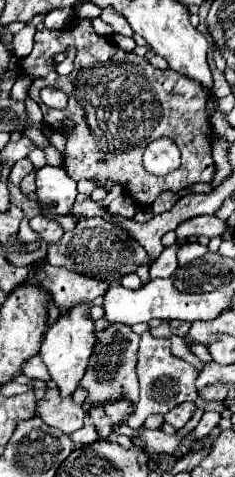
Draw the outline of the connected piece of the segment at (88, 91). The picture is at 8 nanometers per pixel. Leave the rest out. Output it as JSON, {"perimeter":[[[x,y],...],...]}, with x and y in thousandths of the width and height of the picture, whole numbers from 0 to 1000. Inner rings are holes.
{"perimeter":[[[328,38],[311,55],[260,63],[157,63],[149,101],[123,117],[89,122],[81,143],[140,164],[123,205],[174,222],[183,252],[251,277],[277,268],[260,264],[277,247],[311,256],[302,273],[268,273],[285,294],[268,331],[285,365],[319,382],[404,373],[455,398],[489,382],[515,382],[540,407],[600,432],[634,432],[702,398],[762,403],[838,382],[898,382],[915,344],[898,331],[898,298],[864,285],[864,210],[881,210],[881,193],[753,151],[668,147],[574,109],[481,96],[396,63],[379,38]],[[285,101],[319,101],[328,117],[311,126],[311,151],[260,159],[234,147],[234,117],[285,109]],[[191,180],[285,197],[294,218],[277,231],[217,231],[174,214],[166,193]],[[694,285],[745,294],[762,306],[770,348],[677,373],[609,352],[600,331],[626,302]]]}

